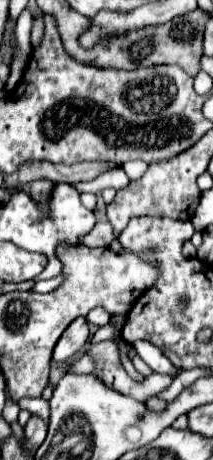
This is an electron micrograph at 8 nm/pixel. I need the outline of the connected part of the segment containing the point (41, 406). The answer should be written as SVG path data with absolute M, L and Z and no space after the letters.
M23 398L19 402L19 408L41 416L49 424L49 404L47 404L47 400L43 400L43 398Z

